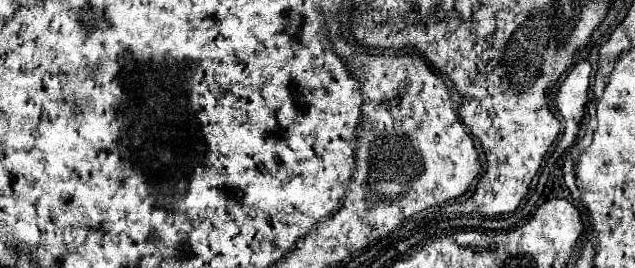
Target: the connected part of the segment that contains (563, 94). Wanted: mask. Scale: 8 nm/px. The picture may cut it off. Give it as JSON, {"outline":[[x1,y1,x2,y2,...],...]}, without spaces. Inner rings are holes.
{"outline":[[575,63,567,69,565,79,557,87,555,101,559,113,565,119,565,131,561,143,557,145,557,153,567,151,577,137,579,123,585,115,585,103,589,97,589,75,591,75,589,63]]}

